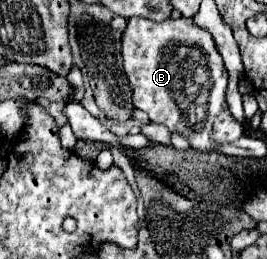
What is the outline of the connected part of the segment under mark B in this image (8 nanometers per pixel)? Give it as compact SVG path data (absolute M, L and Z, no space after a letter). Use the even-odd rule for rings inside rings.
M131 18L121 40L123 68L133 88L135 108L147 112L149 120L163 124L171 134L181 134L191 142L191 148L197 152L213 152L215 144L237 142L245 136L245 126L239 124L225 102L225 92L229 84L229 74L223 64L221 54L215 48L213 38L197 28L189 18L167 18L165 22L151 22L145 18Z

